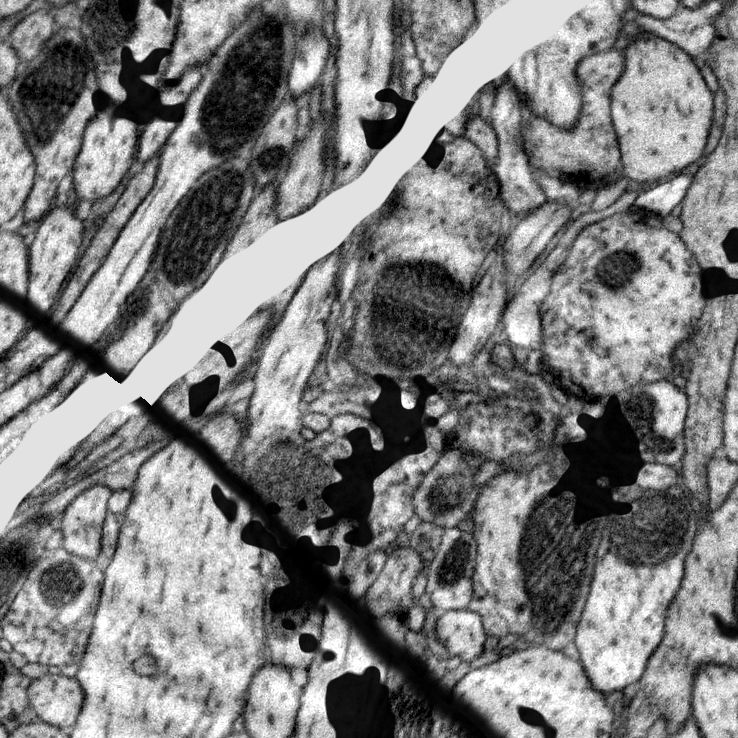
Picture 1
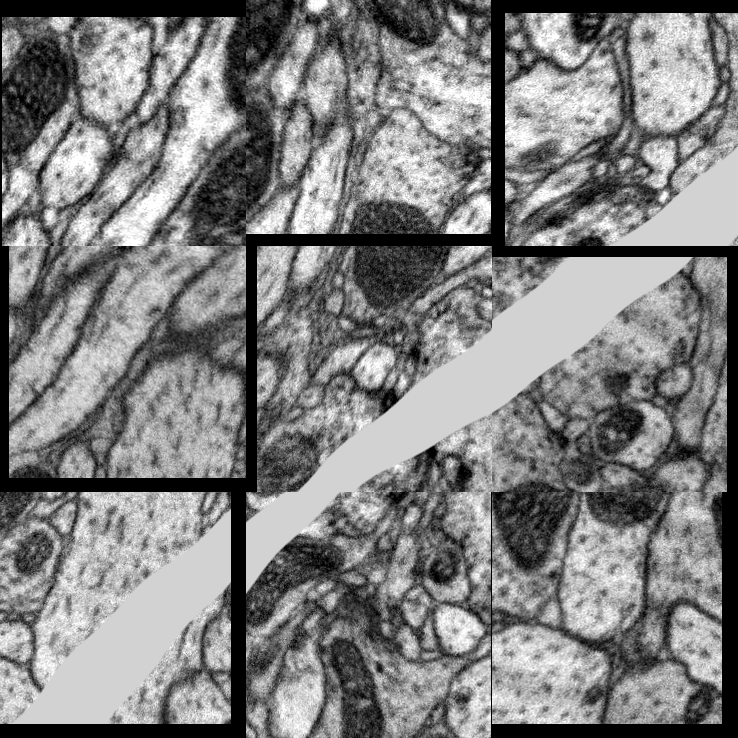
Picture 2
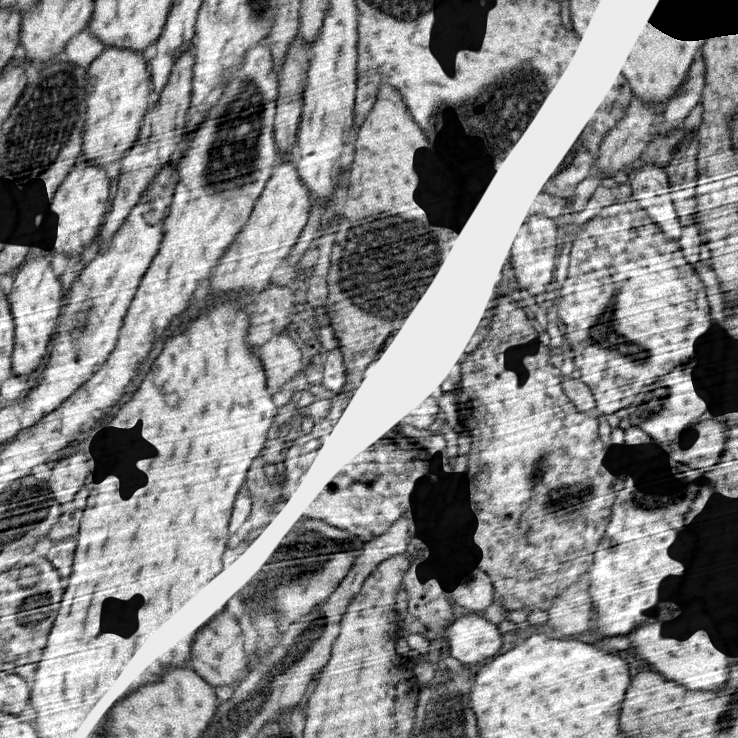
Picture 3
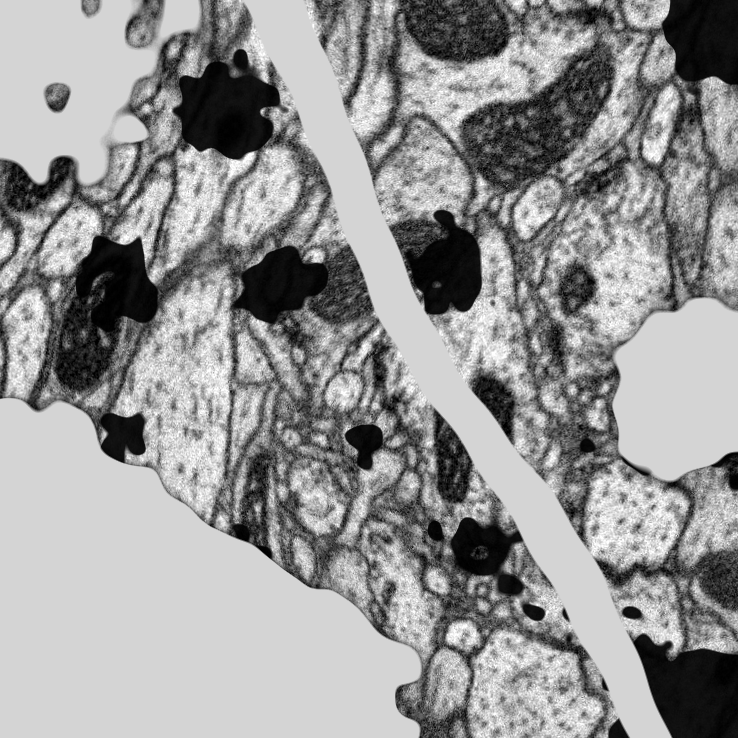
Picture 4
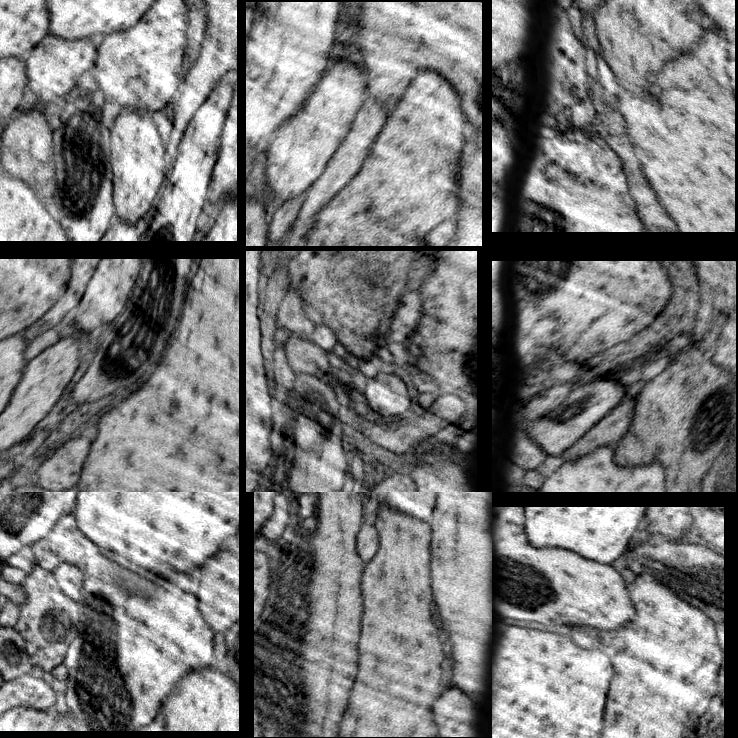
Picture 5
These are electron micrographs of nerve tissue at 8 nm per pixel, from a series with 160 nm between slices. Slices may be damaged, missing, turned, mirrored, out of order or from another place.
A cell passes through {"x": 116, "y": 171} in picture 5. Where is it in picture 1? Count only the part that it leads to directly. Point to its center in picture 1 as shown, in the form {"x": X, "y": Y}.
{"x": 130, "y": 29}

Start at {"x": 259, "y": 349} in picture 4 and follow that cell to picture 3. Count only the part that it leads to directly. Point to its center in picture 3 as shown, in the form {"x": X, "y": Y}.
{"x": 282, "y": 355}

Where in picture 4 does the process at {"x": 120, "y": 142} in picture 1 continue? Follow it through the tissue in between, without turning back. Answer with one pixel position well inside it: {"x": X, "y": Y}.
{"x": 78, "y": 233}

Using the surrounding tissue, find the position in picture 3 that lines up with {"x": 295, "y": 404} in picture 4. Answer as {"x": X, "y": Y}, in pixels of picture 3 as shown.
{"x": 336, "y": 384}

